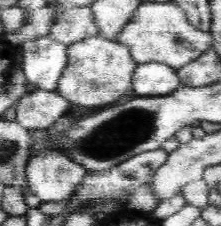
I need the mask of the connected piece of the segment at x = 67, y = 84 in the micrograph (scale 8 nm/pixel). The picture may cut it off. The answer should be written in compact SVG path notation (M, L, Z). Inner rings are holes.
M101 34L74 42L67 49L69 62L58 82L58 92L73 105L101 108L113 105L130 94L131 79L138 65L131 56L130 47L116 39L105 39Z

